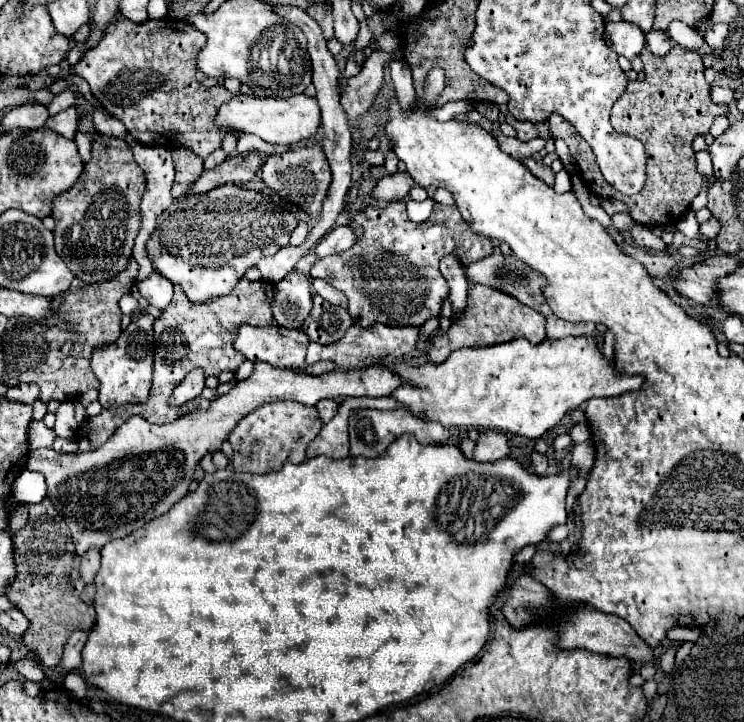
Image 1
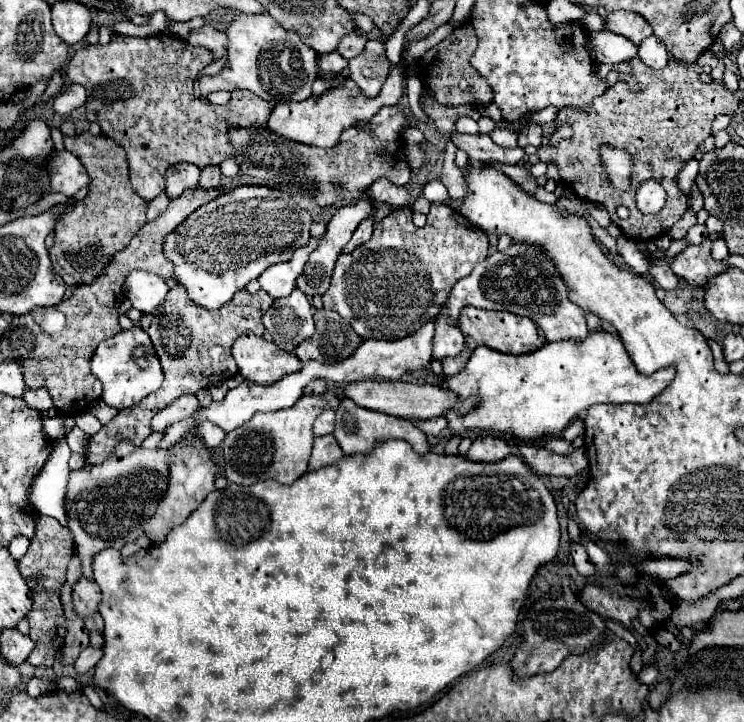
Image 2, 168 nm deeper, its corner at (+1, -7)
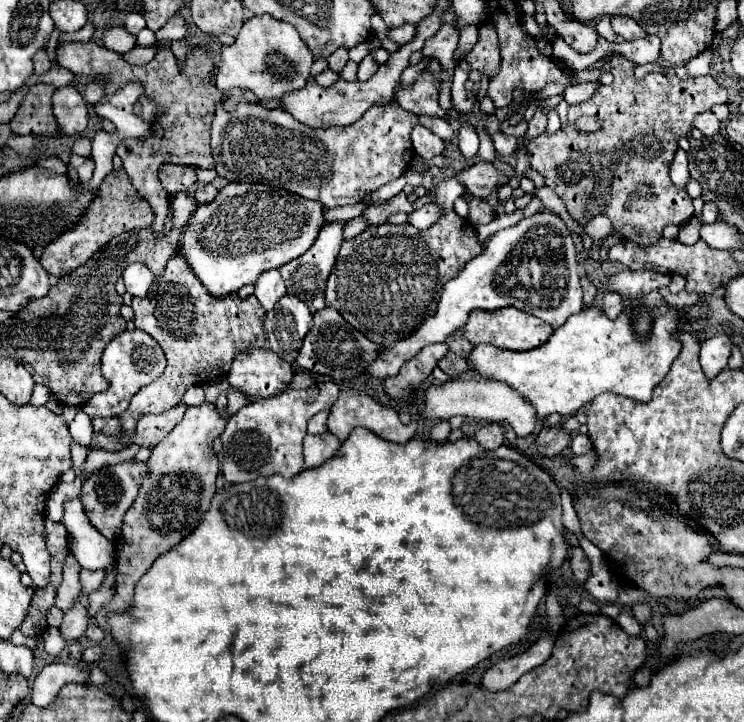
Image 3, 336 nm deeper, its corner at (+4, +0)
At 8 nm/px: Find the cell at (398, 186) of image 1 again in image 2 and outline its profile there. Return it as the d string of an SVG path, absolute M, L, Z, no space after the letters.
M361 198L359 202L353 202L353 204L347 204L347 206L341 206L341 208L335 210L335 214L331 216L331 220L329 220L329 224L327 224L327 232L323 234L319 246L311 252L311 256L309 256L309 260L307 260L307 264L305 264L303 272L301 272L301 276L297 278L297 288L299 288L307 298L313 298L313 296L317 296L317 294L321 296L321 294L327 290L329 280L331 280L331 274L333 274L333 266L335 266L339 254L343 252L343 246L349 242L349 238L351 238L351 234L355 232L357 224L359 224L363 218L367 218L369 214L371 214L371 200L369 200L369 198Z

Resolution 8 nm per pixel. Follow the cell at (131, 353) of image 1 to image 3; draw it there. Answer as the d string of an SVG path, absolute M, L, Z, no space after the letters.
M124 329L120 335L116 335L112 341L108 341L104 353L102 353L102 377L110 383L106 391L96 393L84 407L92 419L94 417L118 417L124 409L128 409L130 399L148 383L152 383L166 367L166 357L160 349L160 345L144 331Z

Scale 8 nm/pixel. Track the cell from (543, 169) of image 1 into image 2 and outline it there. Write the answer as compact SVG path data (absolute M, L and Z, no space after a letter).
M487 162L485 166L491 166L491 168L503 172L507 178L511 178L511 180L513 180L523 192L527 192L527 194L533 194L533 192L537 190L537 182L535 182L535 178L529 174L529 170L527 170L523 164L509 166L509 164L497 164L497 162L489 164L489 162Z

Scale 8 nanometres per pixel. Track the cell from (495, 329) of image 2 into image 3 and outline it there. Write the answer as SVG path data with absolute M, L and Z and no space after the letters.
M504 307L504 309L496 309L496 311L470 311L470 317L466 321L464 327L456 329L448 339L448 353L438 361L438 367L454 377L454 375L460 375L464 371L468 371L468 365L466 365L466 357L470 355L472 347L478 345L478 343L490 343L490 345L496 345L496 347L502 347L502 349L516 349L516 351L524 351L524 349L534 349L538 345L542 345L548 337L552 335L552 327L548 327L544 321L516 309L516 307Z

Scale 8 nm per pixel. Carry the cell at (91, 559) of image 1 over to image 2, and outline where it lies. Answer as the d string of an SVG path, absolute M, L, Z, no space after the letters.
M81 578L73 588L73 608L79 618L91 618L97 612L97 606L101 602L101 590L97 582Z

